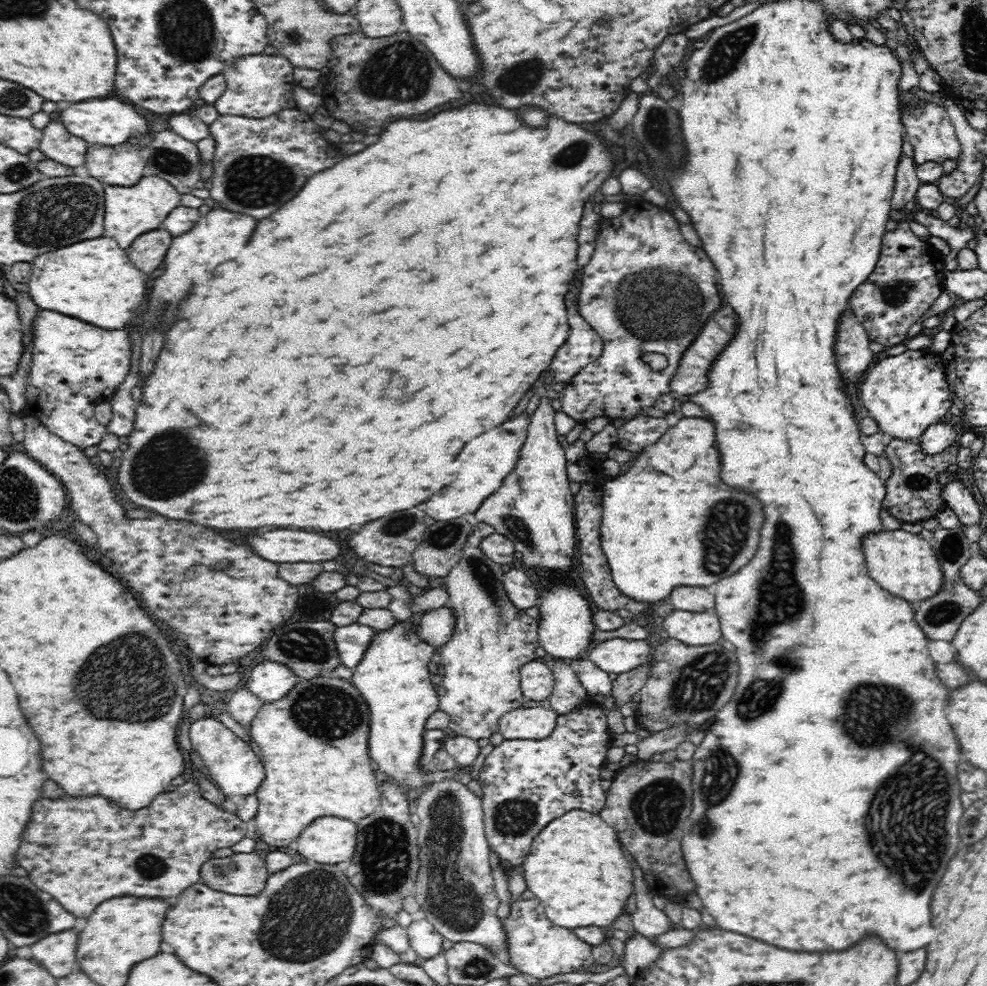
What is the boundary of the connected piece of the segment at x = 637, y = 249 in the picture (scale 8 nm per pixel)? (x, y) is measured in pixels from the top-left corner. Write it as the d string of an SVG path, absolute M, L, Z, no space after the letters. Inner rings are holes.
M644 199L632 200L625 202L625 209L619 216L614 218L602 217L599 222L600 228L598 228L598 236L596 236L596 246L594 246L592 258L590 258L590 262L582 270L582 282L580 282L580 294L578 294L578 310L580 310L580 314L582 314L584 320L602 337L603 351L594 362L587 364L575 377L567 381L564 390L556 398L561 403L561 411L574 418L574 420L579 420L581 424L584 424L587 420L596 418L596 416L604 416L609 419L625 418L627 421L630 418L636 417L636 412L640 408L654 406L654 401L660 394L666 394L666 392L671 391L669 385L670 378L676 374L676 368L678 368L680 358L682 358L682 352L692 344L692 340L698 336L700 328L708 322L708 318L711 318L714 310L719 310L723 305L722 295L718 290L718 282L716 282L716 274L718 272L716 272L714 264L706 256L704 249L692 246L692 244L682 237L678 229L680 223L669 210L656 206ZM647 352L664 354L668 359L668 366L660 371L652 369L642 359Z

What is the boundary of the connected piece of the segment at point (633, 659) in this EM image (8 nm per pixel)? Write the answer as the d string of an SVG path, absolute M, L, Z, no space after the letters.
M610 638L593 645L589 659L607 673L619 675L648 663L651 650L647 640Z

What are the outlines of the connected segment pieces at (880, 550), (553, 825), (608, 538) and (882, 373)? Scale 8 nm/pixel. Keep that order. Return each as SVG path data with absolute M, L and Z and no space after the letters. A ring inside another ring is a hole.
M902 529L880 531L864 538L863 551L869 574L884 590L908 602L922 602L935 597L944 584L940 561L929 541L921 535L910 534Z
M574 809L548 823L540 836L536 836L529 854L523 862L524 878L530 890L544 904L546 916L556 926L573 929L585 926L610 926L624 910L628 896L632 894L634 876L628 860L624 858L622 846L618 844L616 832L596 813Z
M683 417L676 425L671 426L654 444L643 448L639 454L637 454L637 460L632 464L627 472L622 475L606 480L606 482L599 487L603 491L603 515L600 530L601 549L606 555L608 566L611 569L614 584L618 587L620 592L624 593L628 599L632 599L636 602L646 603L648 606L654 606L661 604L663 601L668 600L671 592L678 587L709 587L711 584L730 577L730 574L738 572L742 566L746 566L752 556L756 554L756 548L758 548L758 540L760 540L760 528L764 524L764 512L762 512L762 504L742 492L742 552L738 550L738 540L736 536L740 536L740 528L738 528L738 522L732 522L728 524L728 528L720 528L720 534L714 532L712 528L708 528L704 532L704 526L708 524L708 518L710 518L710 510L712 506L716 506L718 502L722 500L730 500L732 494L726 492L724 488L714 488L714 486L726 486L724 482L720 482L720 454L718 454L718 448L716 448L716 438L714 438L714 424L710 422L710 419L706 420L704 417ZM708 534L716 534L718 536L718 542L716 540L710 540Z
M931 349L906 350L900 355L889 355L880 360L858 382L861 388L860 396L864 406L874 418L880 431L890 435L893 439L918 442L924 431L931 424L940 423L954 405L954 392L950 390L947 377L944 375L943 363L938 355Z

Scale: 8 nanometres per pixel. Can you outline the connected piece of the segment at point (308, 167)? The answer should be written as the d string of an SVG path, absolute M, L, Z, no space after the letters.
M286 109L262 119L219 115L209 129L216 141L214 172L207 183L210 201L218 208L250 214L258 220L292 200L312 174L342 160L339 143L326 140L313 116L299 109Z

